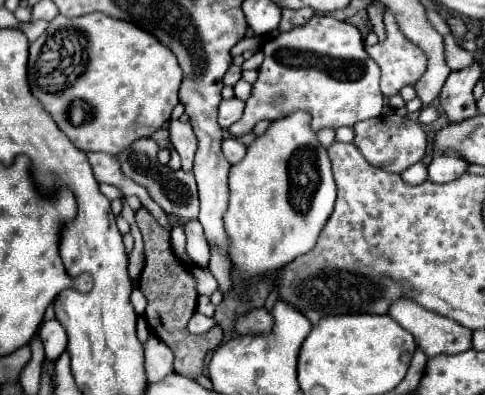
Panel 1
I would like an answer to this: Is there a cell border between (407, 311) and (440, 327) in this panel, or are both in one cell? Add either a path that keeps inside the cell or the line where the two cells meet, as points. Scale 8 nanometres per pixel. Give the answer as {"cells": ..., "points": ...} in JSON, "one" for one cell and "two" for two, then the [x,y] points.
{"cells":"one","points":[[425,316]]}

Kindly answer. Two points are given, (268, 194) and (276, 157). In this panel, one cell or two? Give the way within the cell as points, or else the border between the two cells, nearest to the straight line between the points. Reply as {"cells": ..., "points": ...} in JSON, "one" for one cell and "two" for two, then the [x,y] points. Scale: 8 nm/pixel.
{"cells":"one","points":[[273,184]]}

